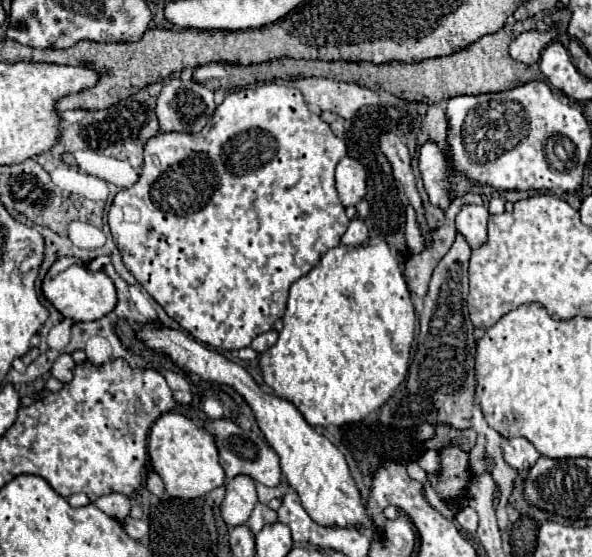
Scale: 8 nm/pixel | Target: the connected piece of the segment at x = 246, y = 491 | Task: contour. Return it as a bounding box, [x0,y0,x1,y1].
[220,474,258,526]

